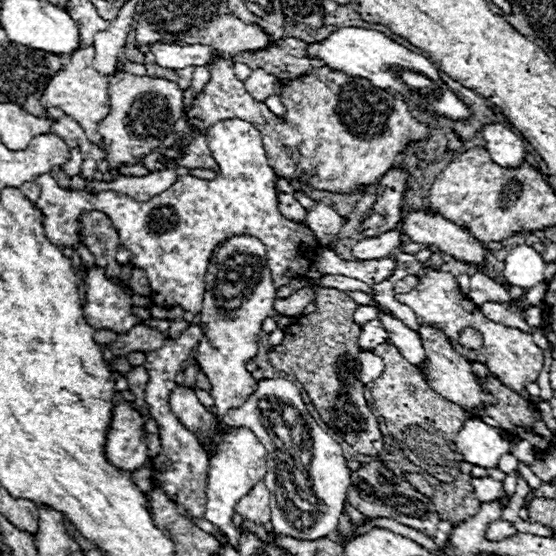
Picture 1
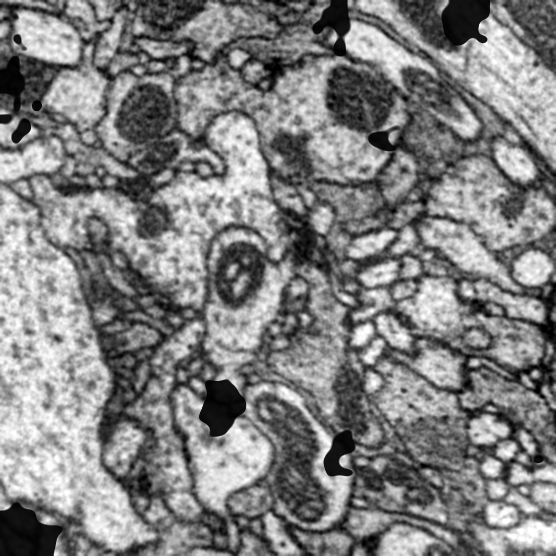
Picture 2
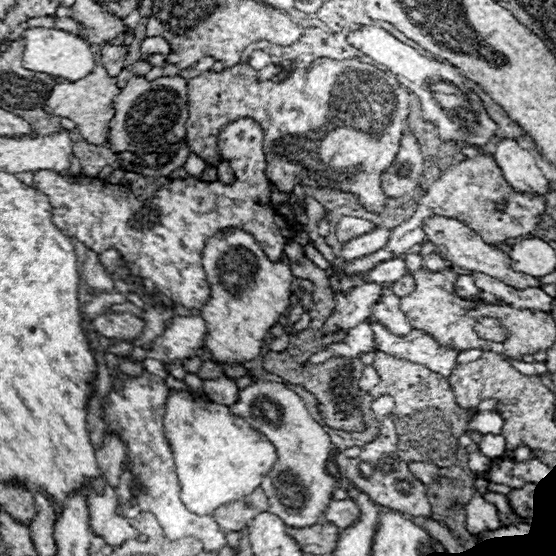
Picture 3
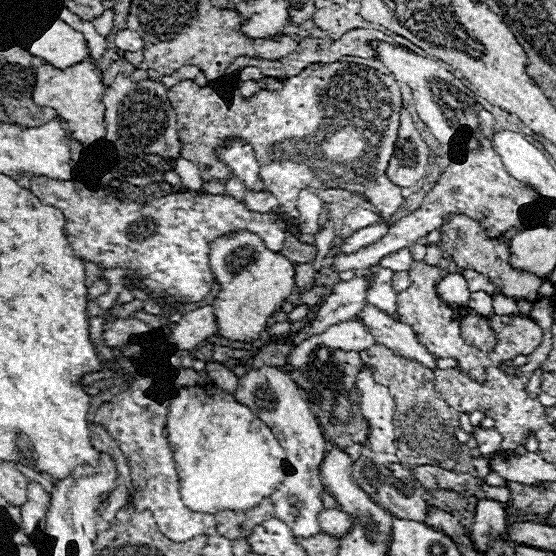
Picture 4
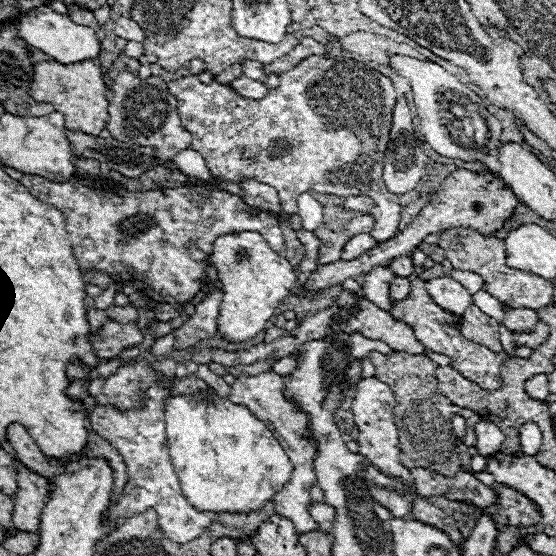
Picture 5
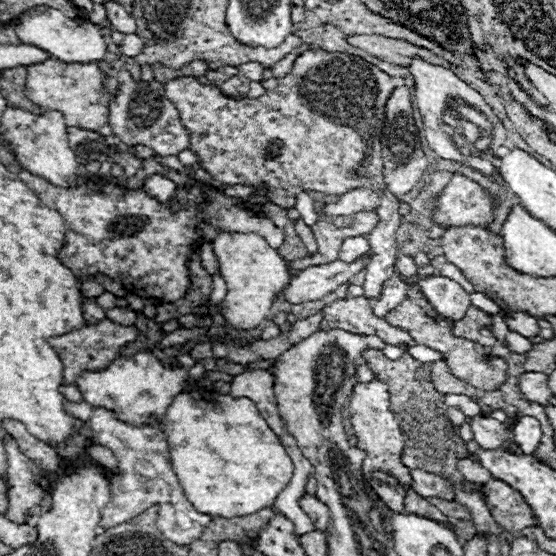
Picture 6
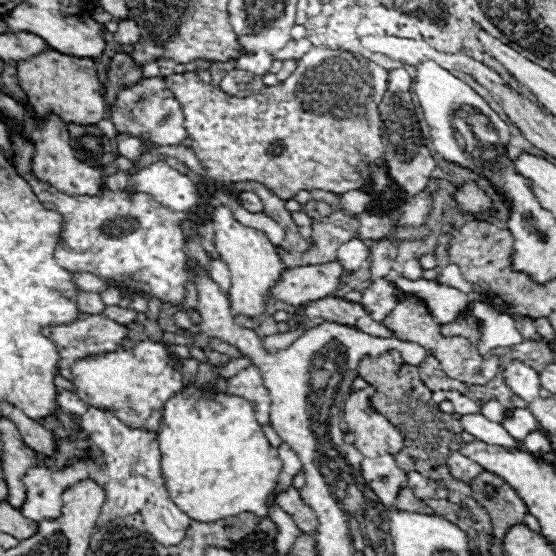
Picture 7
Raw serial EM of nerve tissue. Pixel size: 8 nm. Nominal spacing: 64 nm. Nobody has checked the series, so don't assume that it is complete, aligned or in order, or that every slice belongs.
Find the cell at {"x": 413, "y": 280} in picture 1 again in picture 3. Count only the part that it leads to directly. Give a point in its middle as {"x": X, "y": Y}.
{"x": 405, "y": 286}

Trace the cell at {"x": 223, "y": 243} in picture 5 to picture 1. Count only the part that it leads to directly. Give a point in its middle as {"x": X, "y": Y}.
{"x": 232, "y": 329}

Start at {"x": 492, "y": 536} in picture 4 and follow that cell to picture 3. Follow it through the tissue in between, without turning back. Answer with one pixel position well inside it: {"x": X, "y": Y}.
{"x": 482, "y": 516}

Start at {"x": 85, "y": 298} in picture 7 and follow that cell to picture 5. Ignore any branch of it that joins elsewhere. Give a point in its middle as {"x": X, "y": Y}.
{"x": 97, "y": 319}

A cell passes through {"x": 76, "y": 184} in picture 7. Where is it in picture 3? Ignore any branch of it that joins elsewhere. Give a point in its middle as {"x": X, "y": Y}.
{"x": 48, "y": 153}

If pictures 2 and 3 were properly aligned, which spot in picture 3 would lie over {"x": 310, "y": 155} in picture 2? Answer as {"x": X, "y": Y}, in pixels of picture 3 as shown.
{"x": 316, "y": 158}

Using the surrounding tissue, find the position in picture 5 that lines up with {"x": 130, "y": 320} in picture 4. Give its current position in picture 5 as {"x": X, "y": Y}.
{"x": 129, "y": 324}

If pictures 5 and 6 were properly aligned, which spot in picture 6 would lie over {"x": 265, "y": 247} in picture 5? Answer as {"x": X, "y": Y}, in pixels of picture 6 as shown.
{"x": 265, "y": 247}

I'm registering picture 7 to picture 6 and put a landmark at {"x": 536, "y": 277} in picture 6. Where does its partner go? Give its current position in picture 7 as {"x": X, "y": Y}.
{"x": 541, "y": 275}

